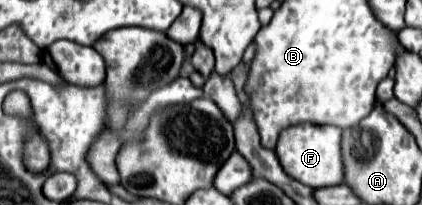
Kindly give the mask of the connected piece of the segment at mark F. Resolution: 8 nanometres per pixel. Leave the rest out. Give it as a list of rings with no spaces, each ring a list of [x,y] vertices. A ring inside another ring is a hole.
[[[313,123],[293,125],[281,131],[275,145],[277,159],[285,173],[295,181],[301,181],[313,189],[339,185],[343,183],[343,165],[341,165],[341,129],[337,127],[319,127]]]

